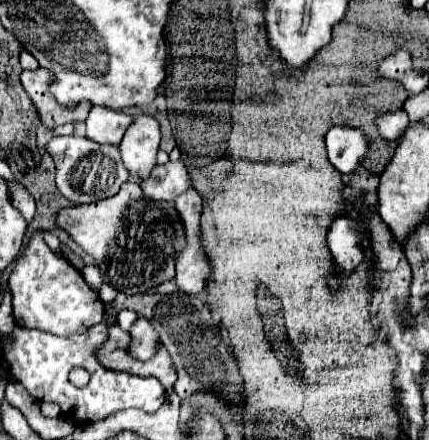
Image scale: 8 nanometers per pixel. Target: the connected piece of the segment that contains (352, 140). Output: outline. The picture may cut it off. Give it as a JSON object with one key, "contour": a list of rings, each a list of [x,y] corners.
{"contour":[[[332,126],[326,134],[328,160],[342,174],[352,172],[366,156],[368,142],[360,129]]]}

